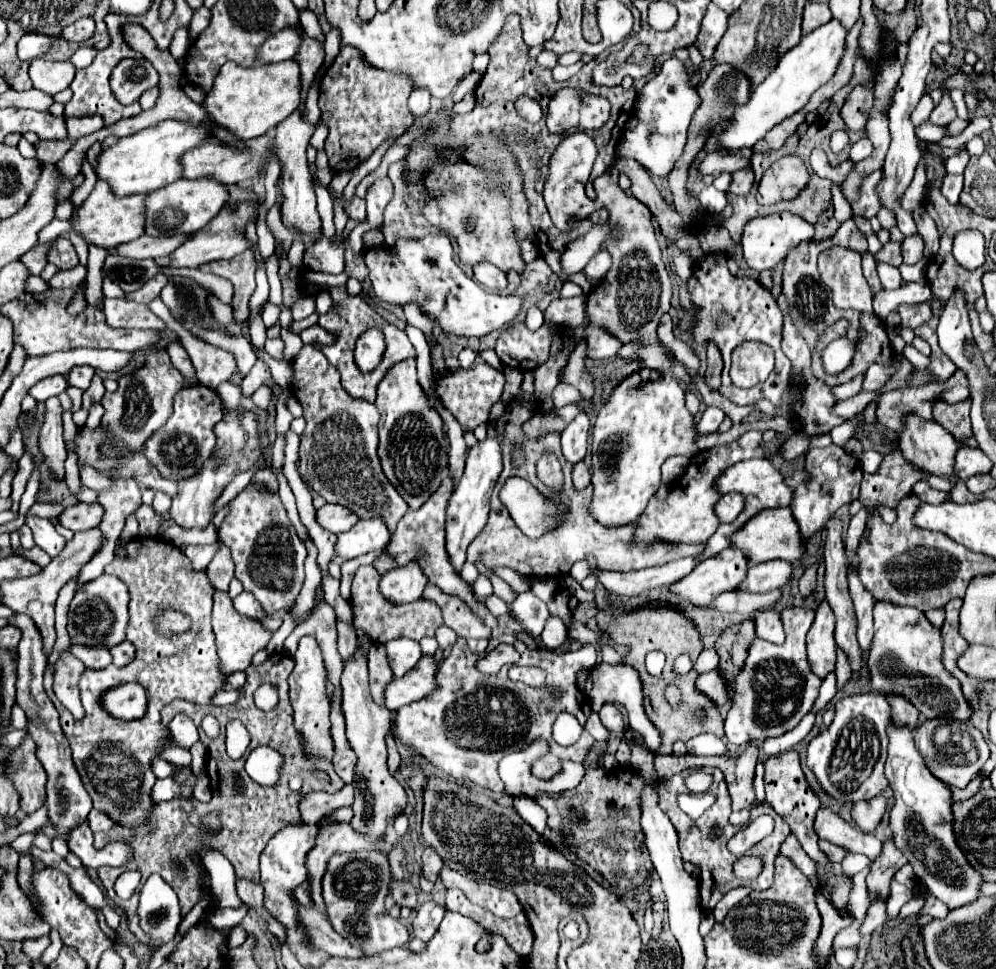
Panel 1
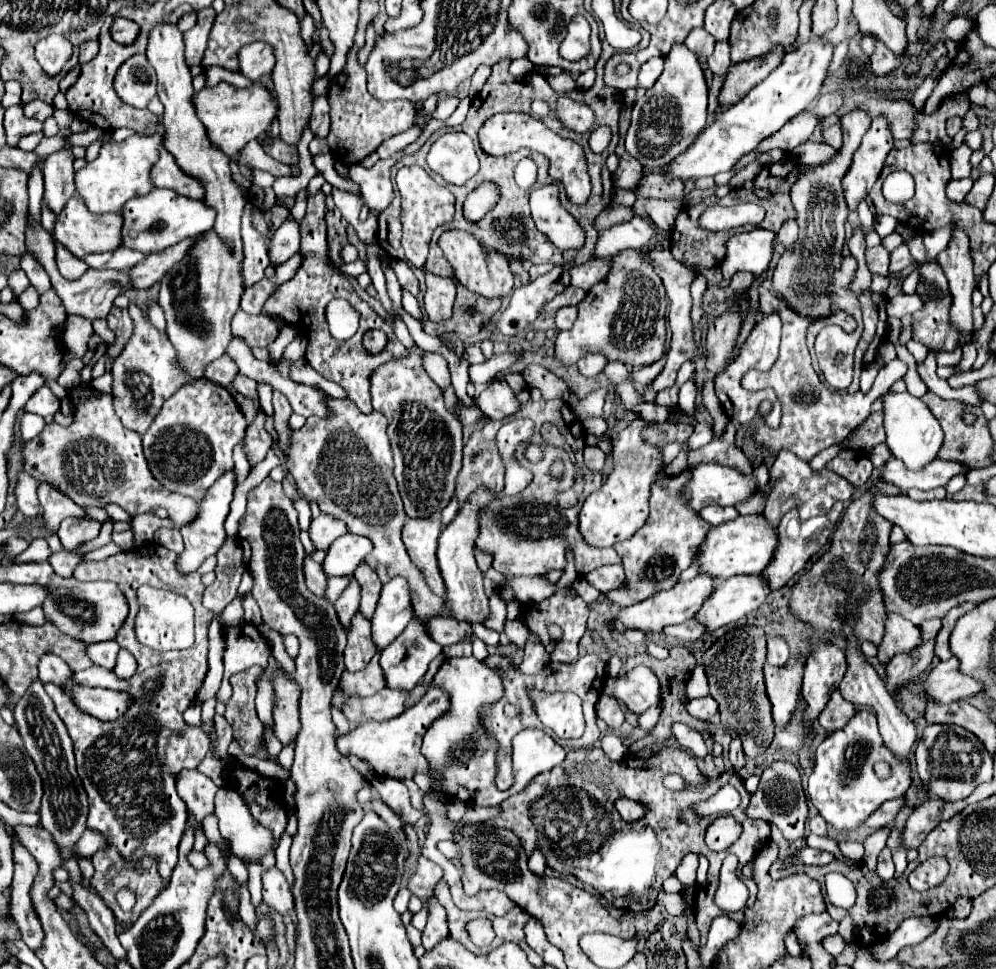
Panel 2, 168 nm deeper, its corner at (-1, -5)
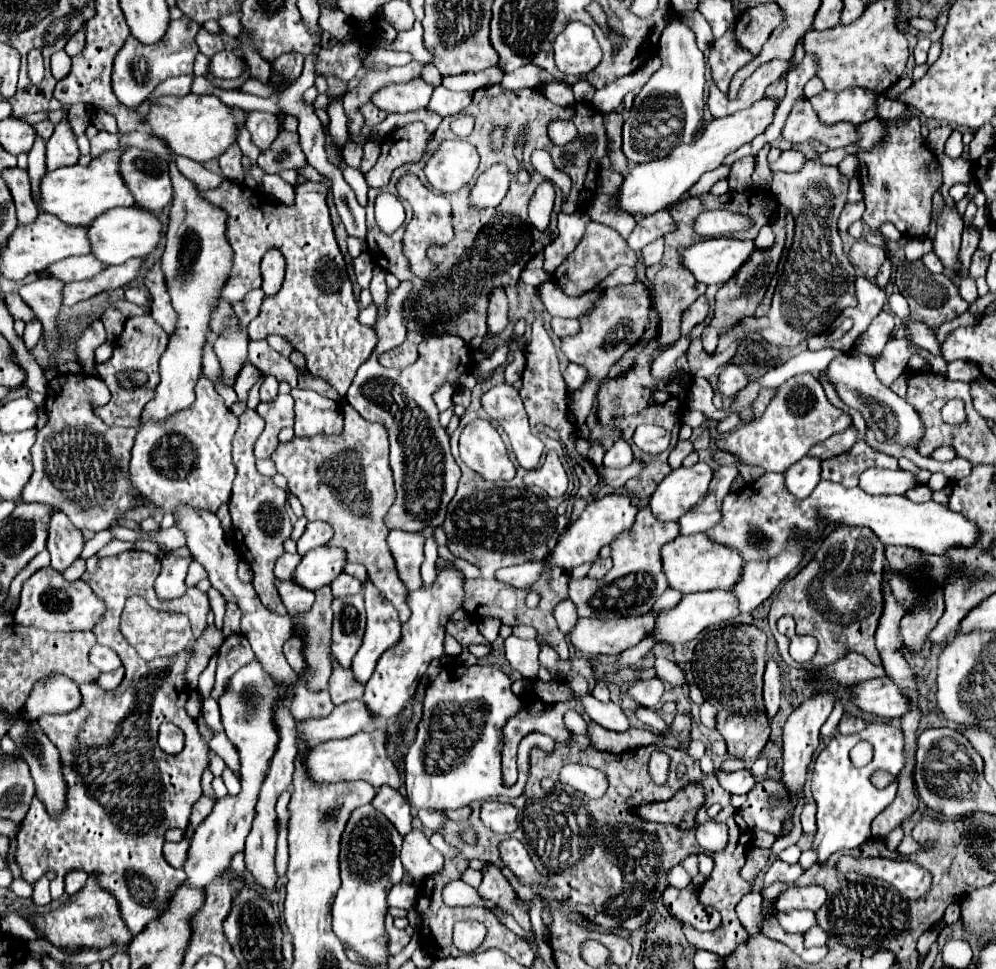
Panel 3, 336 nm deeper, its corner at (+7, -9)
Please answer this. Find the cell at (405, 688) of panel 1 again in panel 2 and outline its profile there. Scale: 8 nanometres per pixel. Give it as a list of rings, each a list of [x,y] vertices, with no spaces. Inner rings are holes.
[[[384,686],[378,694],[370,696],[370,698],[356,698],[352,696],[342,712],[344,716],[352,722],[352,724],[364,724],[368,720],[390,720],[396,718],[398,714],[402,714],[406,710],[406,700],[410,698],[410,692],[406,690],[392,690],[388,686]]]

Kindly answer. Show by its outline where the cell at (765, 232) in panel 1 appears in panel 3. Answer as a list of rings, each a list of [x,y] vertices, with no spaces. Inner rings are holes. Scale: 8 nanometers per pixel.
[[[706,238],[692,246],[680,248],[680,264],[690,270],[690,274],[710,286],[724,284],[728,278],[736,274],[736,270],[750,258],[754,252],[752,240],[736,240],[736,238]]]

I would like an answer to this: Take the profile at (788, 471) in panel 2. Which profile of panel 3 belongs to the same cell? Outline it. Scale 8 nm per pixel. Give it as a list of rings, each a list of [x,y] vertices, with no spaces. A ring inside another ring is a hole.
[[[776,472],[762,474],[756,482],[746,484],[738,494],[726,494],[722,502],[722,518],[706,534],[712,538],[712,542],[720,542],[722,546],[740,552],[744,562],[768,562],[786,550],[788,542],[794,538],[794,530],[806,534],[800,538],[796,536],[800,548],[810,548],[822,538],[826,528],[840,524],[866,526],[880,538],[884,546],[912,546],[926,554],[944,554],[954,546],[968,548],[978,538],[978,528],[974,522],[946,506],[936,504],[934,500],[914,504],[906,496],[870,496],[858,486],[844,488],[826,480],[822,480],[806,500],[798,500],[786,490],[784,476]]]

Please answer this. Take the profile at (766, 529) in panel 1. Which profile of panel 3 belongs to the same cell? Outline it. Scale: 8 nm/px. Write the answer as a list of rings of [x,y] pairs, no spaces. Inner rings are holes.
[[[698,532],[692,536],[678,536],[672,542],[664,544],[660,550],[664,574],[668,578],[668,586],[682,592],[708,592],[708,590],[730,590],[740,578],[744,560],[740,554],[730,550],[728,546],[712,544],[706,534]]]

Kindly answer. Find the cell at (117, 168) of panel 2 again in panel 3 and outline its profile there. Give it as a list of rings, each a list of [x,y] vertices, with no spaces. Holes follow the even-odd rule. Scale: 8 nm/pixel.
[[[106,152],[94,158],[88,166],[66,166],[46,172],[40,180],[38,208],[46,214],[56,214],[68,226],[88,226],[94,218],[116,206],[132,206],[134,198],[122,176],[118,174],[118,160],[122,152]]]

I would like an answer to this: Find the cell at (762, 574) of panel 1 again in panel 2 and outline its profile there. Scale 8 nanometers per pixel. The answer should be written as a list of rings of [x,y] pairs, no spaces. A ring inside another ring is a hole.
[[[762,574],[732,576],[716,584],[712,596],[696,612],[696,620],[706,624],[712,632],[758,610],[768,594],[770,590],[768,586],[764,586]]]

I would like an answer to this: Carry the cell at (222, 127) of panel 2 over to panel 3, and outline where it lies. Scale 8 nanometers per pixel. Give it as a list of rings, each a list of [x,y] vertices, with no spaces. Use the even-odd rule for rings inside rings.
[[[158,96],[148,100],[148,114],[144,118],[150,126],[150,136],[168,144],[174,154],[182,154],[194,162],[208,162],[224,154],[224,150],[236,142],[240,126],[246,122],[246,112],[240,108],[228,108],[216,96]]]

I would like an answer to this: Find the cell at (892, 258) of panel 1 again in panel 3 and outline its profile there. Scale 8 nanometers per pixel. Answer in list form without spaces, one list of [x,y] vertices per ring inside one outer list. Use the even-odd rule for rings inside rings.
[[[858,240],[850,252],[848,252],[852,264],[868,278],[868,280],[874,280],[882,262],[886,260],[886,254],[880,246],[870,246],[866,240]]]

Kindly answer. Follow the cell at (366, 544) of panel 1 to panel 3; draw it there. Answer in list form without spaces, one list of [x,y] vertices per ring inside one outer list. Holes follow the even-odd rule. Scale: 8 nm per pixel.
[[[320,546],[302,556],[300,564],[292,572],[292,582],[306,590],[318,590],[326,584],[332,584],[344,570],[344,564],[346,564],[344,550]]]

